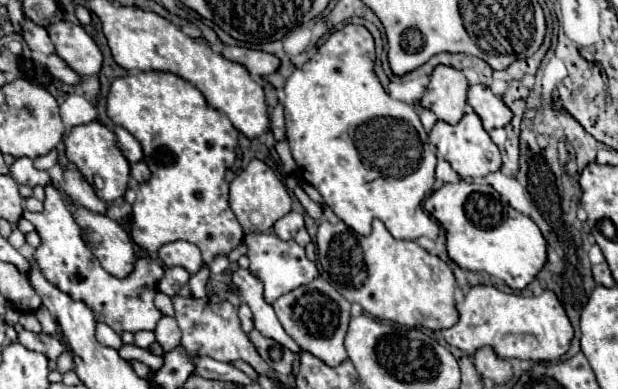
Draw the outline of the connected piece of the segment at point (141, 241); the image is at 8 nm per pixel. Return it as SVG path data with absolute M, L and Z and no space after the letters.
M138 72L138 74L128 74L128 76L122 76L122 78L116 78L110 84L110 90L108 90L108 96L106 96L106 114L108 114L108 118L114 124L126 128L140 142L142 152L144 152L144 160L142 162L150 168L150 178L146 182L142 182L138 186L138 190L136 190L136 202L134 202L134 210L132 210L132 222L134 222L132 224L132 240L138 246L142 246L144 250L148 250L148 252L158 252L164 244L170 244L170 242L176 242L176 240L186 240L186 242L192 242L192 244L196 244L200 248L202 258L204 258L206 264L210 264L216 256L228 256L242 242L242 238L244 238L244 232L242 232L242 228L240 228L234 212L230 210L230 204L228 204L228 182L224 180L224 172L236 160L236 152L234 150L236 150L236 144L238 144L238 132L228 122L228 118L224 114L212 110L206 104L204 96L200 94L198 88L194 88L190 82L178 78L178 76L170 74L170 72Z

